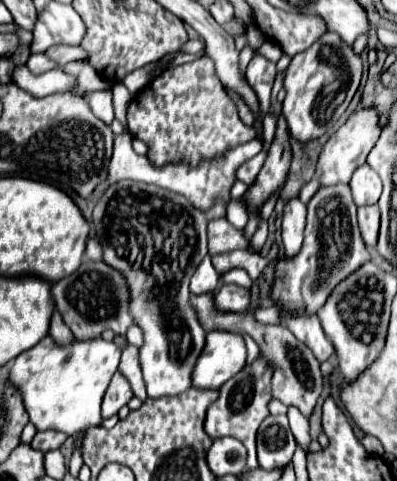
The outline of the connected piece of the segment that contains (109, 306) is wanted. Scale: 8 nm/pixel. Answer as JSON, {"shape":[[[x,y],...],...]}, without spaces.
{"shape":[[[84,259],[76,273],[52,285],[52,297],[64,323],[80,341],[96,339],[106,329],[114,331],[116,335],[126,335],[128,327],[134,325],[134,317],[130,313],[130,289],[126,285],[126,277],[118,269],[110,269],[110,265],[106,265],[104,261],[94,263]]]}

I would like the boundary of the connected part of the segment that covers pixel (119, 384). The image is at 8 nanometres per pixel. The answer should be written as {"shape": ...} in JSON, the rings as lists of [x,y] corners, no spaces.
{"shape":[[[116,373],[112,377],[112,381],[106,389],[104,401],[102,401],[102,419],[108,419],[108,417],[116,415],[118,409],[124,407],[132,397],[134,397],[134,393],[130,389],[130,383],[120,373]]]}

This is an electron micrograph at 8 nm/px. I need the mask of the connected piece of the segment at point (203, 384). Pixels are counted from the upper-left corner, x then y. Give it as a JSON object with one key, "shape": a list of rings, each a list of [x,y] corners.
{"shape":[[[210,331],[206,347],[192,373],[192,383],[198,389],[220,389],[246,365],[246,345],[236,333]]]}

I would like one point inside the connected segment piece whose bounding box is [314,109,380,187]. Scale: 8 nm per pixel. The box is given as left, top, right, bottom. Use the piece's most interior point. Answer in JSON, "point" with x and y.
{"point":[346,150]}

